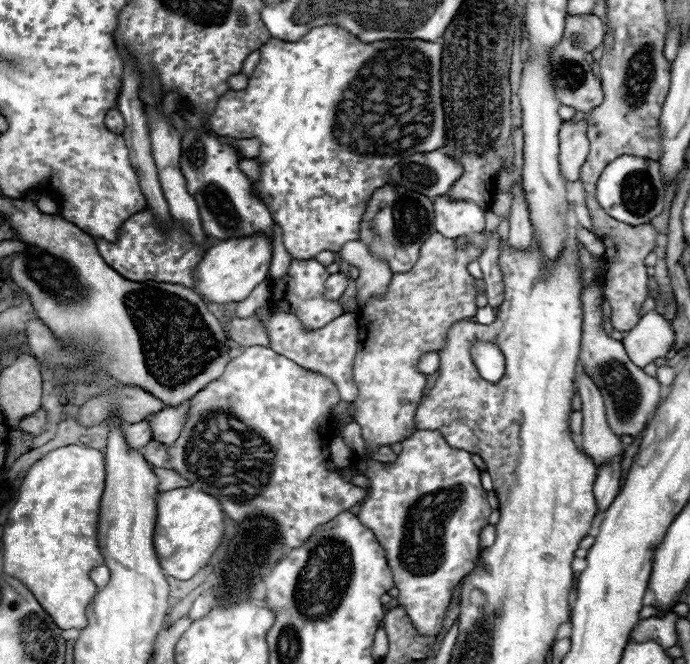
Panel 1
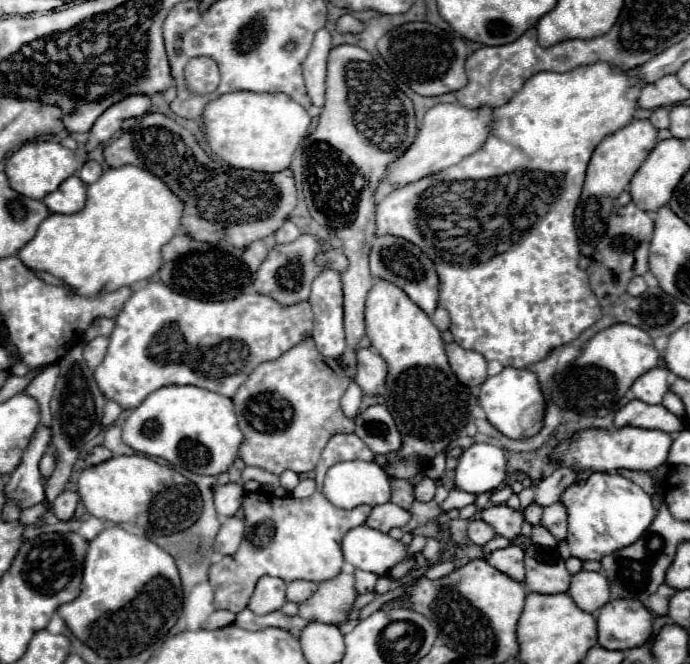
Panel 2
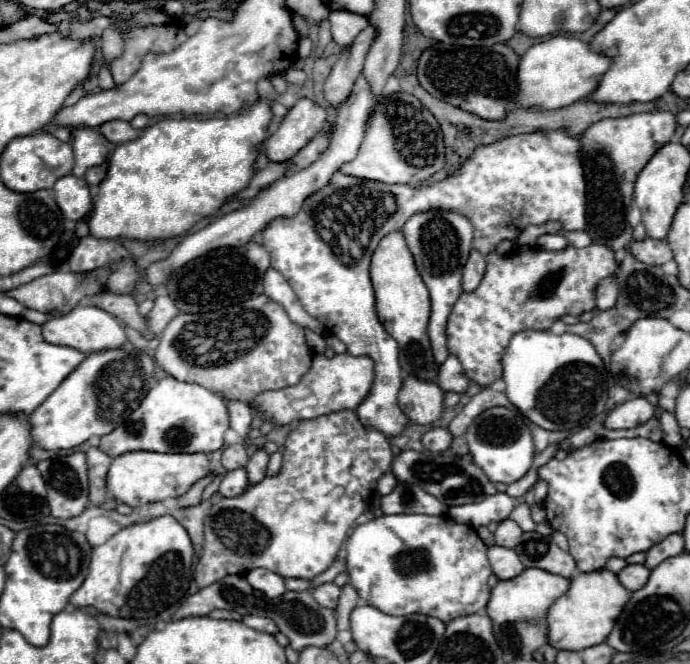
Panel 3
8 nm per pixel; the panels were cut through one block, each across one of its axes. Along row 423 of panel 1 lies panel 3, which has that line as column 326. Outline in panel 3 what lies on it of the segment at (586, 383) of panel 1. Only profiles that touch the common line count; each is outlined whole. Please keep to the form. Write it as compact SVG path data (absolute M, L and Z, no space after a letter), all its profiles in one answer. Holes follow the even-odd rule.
M328 582L328 584L314 588L314 600L318 604L322 604L324 608L336 608L338 596L340 596L340 588L334 582Z

